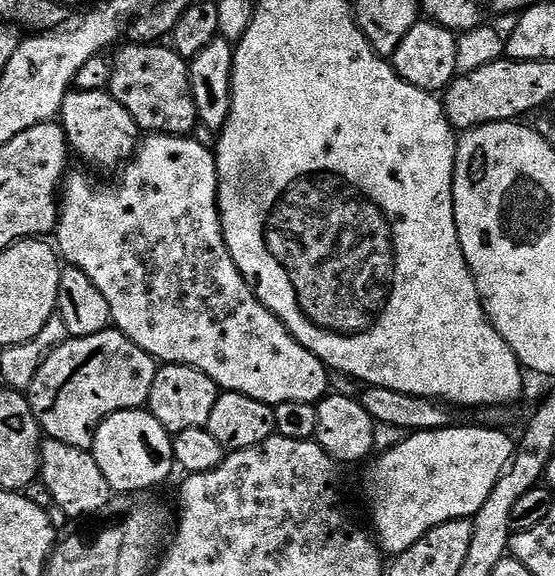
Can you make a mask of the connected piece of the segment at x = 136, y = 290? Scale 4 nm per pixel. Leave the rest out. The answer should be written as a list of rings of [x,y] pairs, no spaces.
[[[149,133],[136,147],[136,153],[131,159],[123,163],[120,175],[116,182],[109,186],[99,186],[88,174],[69,173],[62,183],[62,189],[58,195],[60,204],[60,219],[56,221],[54,231],[54,246],[59,257],[67,265],[76,266],[90,280],[94,280],[94,288],[106,296],[106,304],[110,304],[112,313],[111,325],[120,330],[138,348],[142,348],[150,357],[155,358],[157,363],[171,364],[173,366],[189,366],[216,382],[221,391],[230,394],[245,394],[254,400],[264,402],[266,405],[276,407],[278,404],[287,402],[311,402],[320,401],[329,393],[327,366],[318,356],[314,356],[274,316],[265,306],[256,299],[256,293],[246,284],[242,272],[234,264],[230,252],[226,248],[226,240],[220,223],[220,205],[216,203],[218,196],[218,172],[216,171],[216,155],[211,149],[208,150],[200,142],[195,142],[195,137],[181,136],[179,134],[153,134]]]

